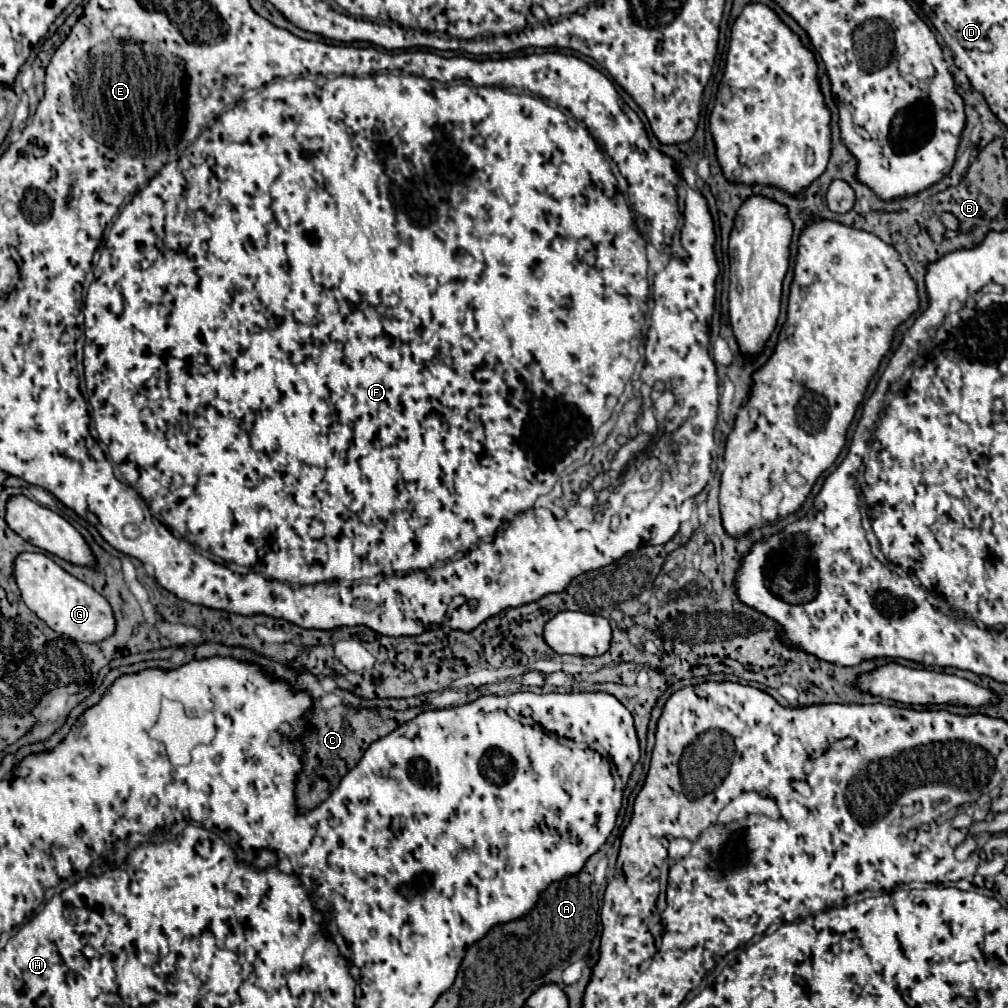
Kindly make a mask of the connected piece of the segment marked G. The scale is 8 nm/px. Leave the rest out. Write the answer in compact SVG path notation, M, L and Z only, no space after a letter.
M32 552L20 554L16 558L14 574L26 606L36 612L38 618L42 618L54 632L80 642L100 642L112 636L112 632L116 630L116 618L108 600L100 596L92 586L62 570L48 556Z

